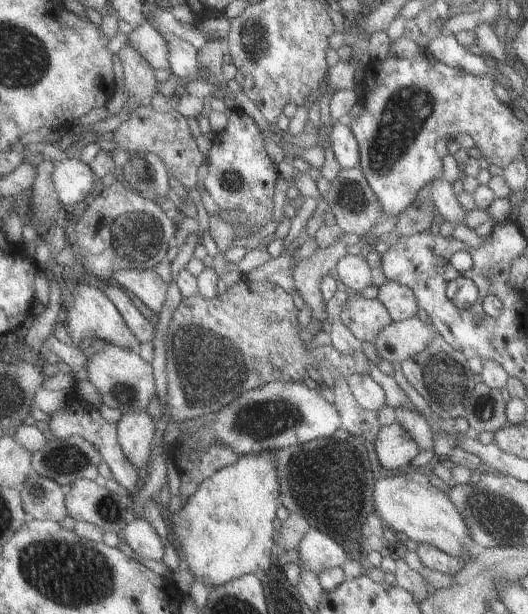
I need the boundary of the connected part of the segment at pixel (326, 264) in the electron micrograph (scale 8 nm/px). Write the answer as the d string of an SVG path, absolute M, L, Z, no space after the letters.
M341 237L333 245L326 248L319 247L309 259L303 258L294 267L294 278L297 291L309 307L311 318L320 325L328 318L325 311L326 299L322 294L322 281L333 271L333 267L347 253L347 243Z

